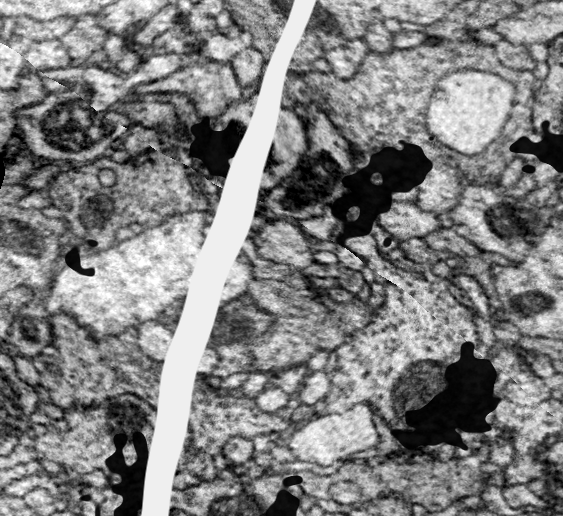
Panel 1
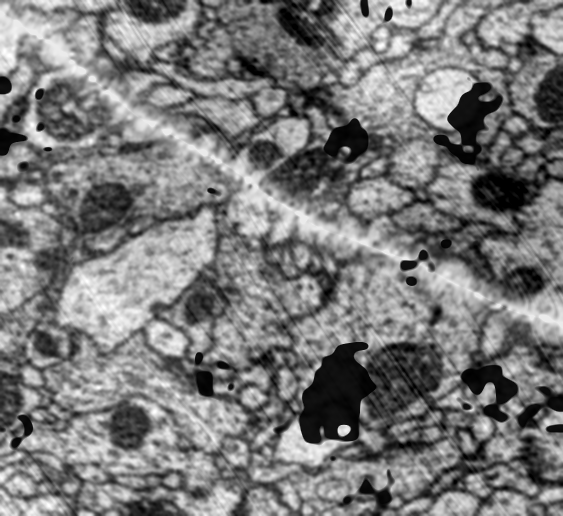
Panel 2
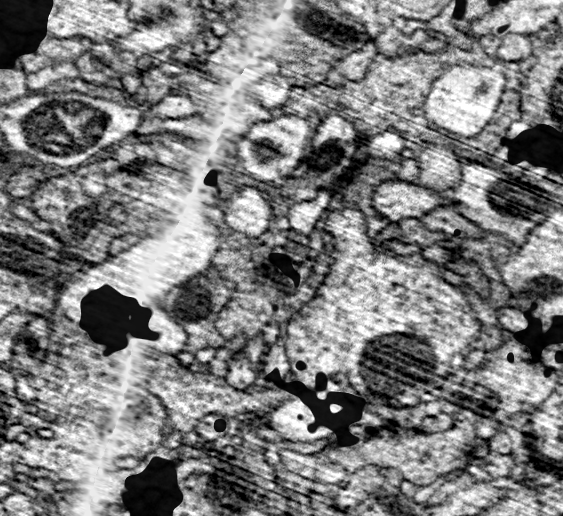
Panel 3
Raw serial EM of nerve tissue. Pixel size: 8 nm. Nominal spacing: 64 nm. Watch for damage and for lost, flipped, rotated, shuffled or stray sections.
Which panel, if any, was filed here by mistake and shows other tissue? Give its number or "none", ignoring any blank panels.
none

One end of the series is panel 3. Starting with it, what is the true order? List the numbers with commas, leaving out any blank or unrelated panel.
3, 1, 2

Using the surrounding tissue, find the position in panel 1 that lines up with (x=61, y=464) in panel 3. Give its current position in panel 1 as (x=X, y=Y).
(x=78, y=458)

